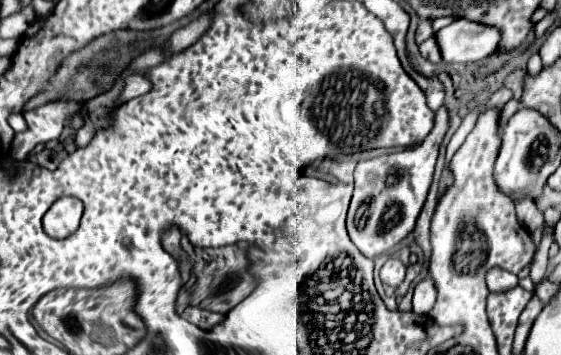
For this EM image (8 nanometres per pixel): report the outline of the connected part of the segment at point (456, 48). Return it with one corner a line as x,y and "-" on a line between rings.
460,18
442,28
436,38
446,62
464,64
490,56
500,42
500,34
494,30
494,26
482,26
480,22
470,22
466,18

